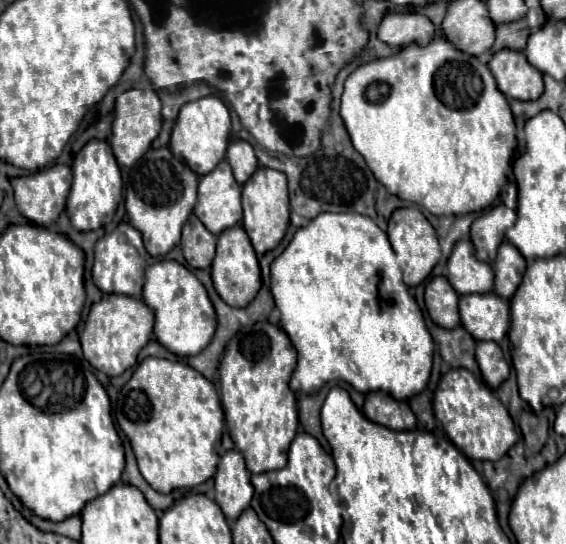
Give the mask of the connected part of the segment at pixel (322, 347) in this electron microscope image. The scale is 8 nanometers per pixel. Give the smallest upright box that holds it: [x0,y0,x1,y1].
[270,213,434,401]

